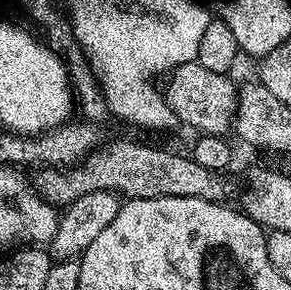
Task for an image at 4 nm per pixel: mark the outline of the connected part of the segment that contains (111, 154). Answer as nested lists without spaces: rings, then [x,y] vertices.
[[[118,140],[115,144],[99,147],[85,160],[70,168],[40,168],[33,173],[34,188],[55,206],[65,206],[92,194],[96,190],[117,192],[119,197],[144,198],[204,198],[224,204],[239,195],[240,184],[226,172],[204,170],[188,154],[169,152],[166,148],[153,148],[150,144],[137,144],[134,140]]]

